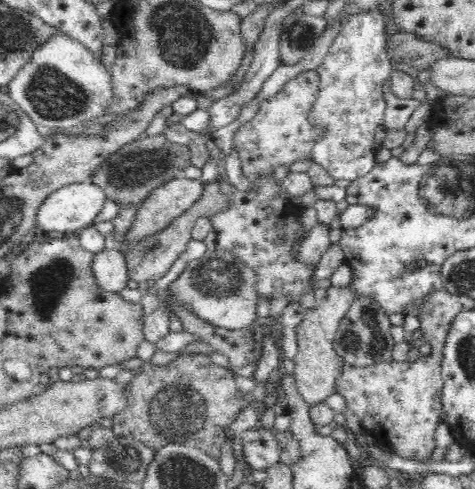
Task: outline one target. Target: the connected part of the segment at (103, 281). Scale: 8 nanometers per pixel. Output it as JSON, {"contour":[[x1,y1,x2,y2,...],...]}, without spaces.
{"contour":[[104,249,95,254,91,266,100,289,119,294,128,287,131,278,123,250]]}

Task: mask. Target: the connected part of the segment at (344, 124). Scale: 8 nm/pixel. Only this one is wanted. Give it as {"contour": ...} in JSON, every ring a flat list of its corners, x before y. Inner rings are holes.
{"contour":[[376,7,349,15,317,70,321,85,310,118,315,124,325,126,325,135,314,146,312,157,336,181,363,178,376,164,372,152,374,134,384,120,387,106,384,84,393,76,383,13]]}

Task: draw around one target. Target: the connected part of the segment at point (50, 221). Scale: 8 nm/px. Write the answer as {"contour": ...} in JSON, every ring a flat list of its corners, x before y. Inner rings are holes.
{"contour":[[80,182,75,184,68,184,56,192,52,192,44,204,38,210,37,225,48,235,57,234,77,234,84,228,95,225,94,220,104,208,106,197,106,190,93,184,92,182]]}

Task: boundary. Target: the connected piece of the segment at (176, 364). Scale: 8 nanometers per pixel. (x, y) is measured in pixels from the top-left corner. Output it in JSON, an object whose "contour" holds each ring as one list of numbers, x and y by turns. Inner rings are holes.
{"contour":[[181,354,177,360,166,365,154,365,146,361,137,363,138,374,125,388,131,403,125,411,113,416,113,432,117,438,130,437,140,440,156,451,166,444,181,443,201,448,214,458,220,458,222,443,227,439,226,431,236,420,244,406,251,405,253,393,238,391,233,371,212,363,206,354]]}

